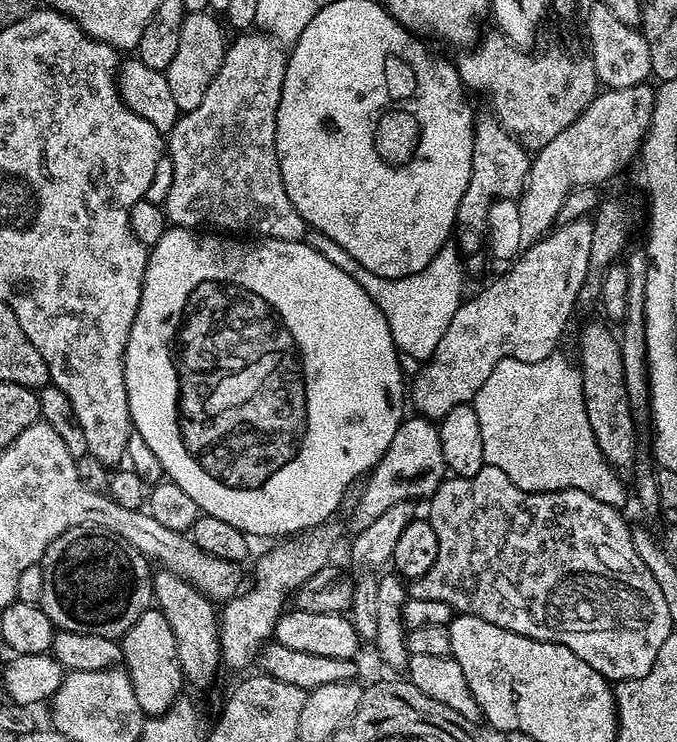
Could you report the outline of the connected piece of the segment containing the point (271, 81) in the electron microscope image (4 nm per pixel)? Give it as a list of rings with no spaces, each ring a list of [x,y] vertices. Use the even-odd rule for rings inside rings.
[[[248,30],[240,36],[236,41],[229,43],[224,49],[224,57],[222,64],[218,66],[218,74],[214,74],[214,78],[210,82],[210,86],[206,86],[206,94],[202,98],[202,103],[194,110],[183,113],[180,119],[176,121],[172,131],[166,136],[166,156],[172,161],[174,166],[174,179],[170,184],[170,191],[164,203],[165,217],[167,221],[175,227],[197,229],[202,226],[214,226],[216,230],[222,232],[231,232],[238,234],[240,232],[257,232],[255,235],[260,238],[298,241],[303,240],[306,231],[306,225],[301,215],[293,208],[289,195],[286,194],[285,184],[282,182],[280,167],[278,166],[278,158],[276,157],[276,111],[278,110],[278,102],[282,98],[282,82],[284,81],[284,71],[288,65],[286,52],[277,41],[271,36],[260,30]]]

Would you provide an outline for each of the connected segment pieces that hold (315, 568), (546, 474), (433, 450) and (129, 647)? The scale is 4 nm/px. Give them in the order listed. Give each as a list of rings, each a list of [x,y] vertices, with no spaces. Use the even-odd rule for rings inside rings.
[[[319,528],[319,529],[311,529],[306,535],[303,535],[301,538],[292,538],[289,539],[287,542],[280,542],[277,544],[280,544],[277,546],[277,548],[272,548],[269,550],[268,553],[265,554],[264,557],[261,558],[260,561],[256,564],[256,577],[252,580],[252,588],[245,587],[243,591],[241,591],[239,594],[232,597],[231,600],[227,601],[223,605],[222,611],[219,613],[218,616],[218,623],[220,625],[220,651],[222,653],[222,660],[225,665],[228,664],[232,668],[244,668],[247,666],[248,663],[252,660],[252,655],[257,655],[258,649],[275,633],[276,630],[276,620],[278,617],[282,615],[282,613],[285,611],[286,605],[284,605],[284,599],[291,597],[293,594],[296,593],[298,590],[298,586],[302,586],[304,582],[306,582],[307,578],[312,578],[314,574],[316,574],[318,571],[326,568],[330,563],[330,556],[332,554],[332,548],[334,546],[334,534],[330,530],[326,530],[327,528]]]
[[[561,354],[538,362],[503,360],[482,382],[474,407],[482,425],[484,463],[502,470],[514,486],[527,492],[561,492],[577,488],[598,502],[623,509],[630,500],[621,477],[598,448],[582,394],[580,370]]]
[[[419,414],[409,415],[400,423],[400,428],[394,434],[394,442],[390,442],[386,454],[382,454],[376,467],[363,481],[364,497],[357,502],[356,509],[352,512],[351,531],[362,531],[366,526],[370,526],[370,522],[375,522],[385,510],[390,510],[390,506],[398,506],[398,502],[416,502],[419,501],[419,496],[430,498],[445,478],[439,427]]]
[[[147,608],[138,622],[126,630],[119,645],[122,667],[128,673],[141,713],[151,718],[168,712],[181,695],[180,687],[186,684],[184,669],[178,662],[178,642],[174,638],[174,630],[170,630],[170,622],[166,622],[159,608]]]

